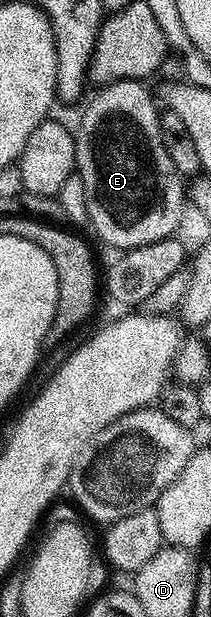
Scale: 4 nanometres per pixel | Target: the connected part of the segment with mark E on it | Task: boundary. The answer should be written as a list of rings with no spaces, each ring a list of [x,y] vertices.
[[[140,79],[114,80],[112,84],[104,85],[98,91],[101,93],[86,106],[81,116],[81,125],[75,128],[75,170],[83,178],[83,190],[87,190],[89,224],[97,231],[103,243],[110,244],[116,250],[138,248],[170,239],[176,233],[173,231],[180,226],[187,209],[186,185],[175,170],[167,150],[163,150],[161,118],[154,93],[152,96],[141,83]]]

